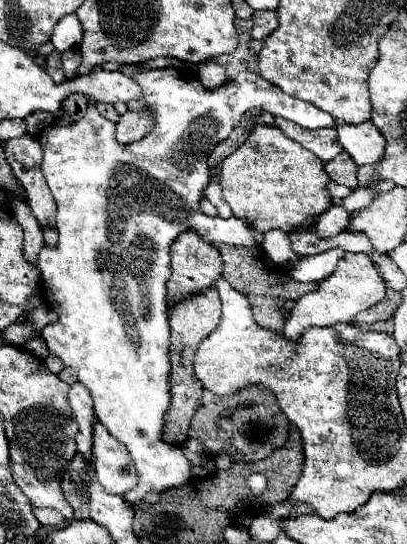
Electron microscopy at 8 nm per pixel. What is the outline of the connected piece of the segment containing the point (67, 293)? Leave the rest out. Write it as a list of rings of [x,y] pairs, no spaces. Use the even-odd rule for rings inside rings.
[[[150,69],[136,71],[132,79],[142,87],[142,97],[128,103],[128,111],[152,113],[154,125],[140,141],[120,145],[114,139],[114,123],[102,117],[94,107],[74,125],[60,127],[50,125],[42,129],[36,139],[44,149],[42,173],[58,205],[56,229],[60,239],[56,247],[44,247],[38,253],[38,267],[44,277],[44,301],[48,309],[58,315],[58,321],[46,325],[40,331],[48,353],[56,355],[64,367],[76,371],[76,379],[88,387],[94,401],[94,413],[98,421],[126,445],[138,475],[138,485],[123,495],[131,504],[136,503],[136,493],[166,491],[182,487],[190,481],[190,461],[180,447],[172,447],[162,441],[164,415],[170,407],[170,323],[166,283],[170,277],[170,245],[184,231],[196,231],[208,245],[236,245],[254,247],[262,245],[262,233],[244,225],[244,221],[208,217],[200,211],[200,199],[210,181],[208,157],[212,149],[228,139],[232,129],[250,109],[262,109],[272,115],[290,119],[306,129],[336,127],[338,139],[356,165],[374,165],[384,155],[386,139],[372,125],[372,121],[360,125],[336,125],[332,115],[312,107],[302,99],[286,95],[280,87],[264,81],[264,77],[242,71],[238,79],[226,81],[216,89],[206,89],[196,75],[184,69]]]

